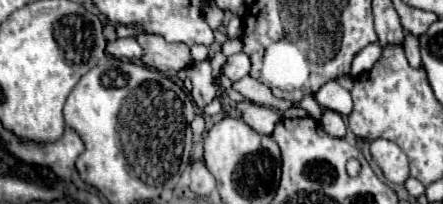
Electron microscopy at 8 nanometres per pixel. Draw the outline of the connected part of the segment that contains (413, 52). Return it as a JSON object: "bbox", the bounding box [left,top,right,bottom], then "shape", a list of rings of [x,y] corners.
{"bbox":[404,33,420,67],"shape":[[[406,33],[406,37],[404,37],[404,51],[406,51],[406,57],[408,57],[408,61],[410,61],[410,65],[412,67],[420,67],[420,41],[418,41],[418,37],[416,35],[410,35],[410,33]]]}

